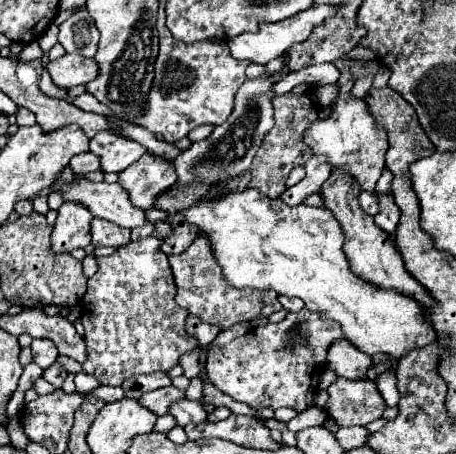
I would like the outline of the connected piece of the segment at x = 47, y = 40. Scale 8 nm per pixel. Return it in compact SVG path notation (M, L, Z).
M49 24L47 26L47 30L45 30L45 34L39 38L39 46L41 46L41 50L47 54L55 44L57 44L57 26L55 24Z

